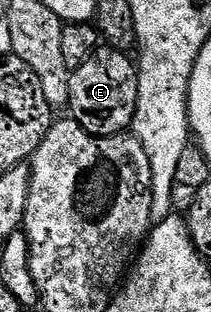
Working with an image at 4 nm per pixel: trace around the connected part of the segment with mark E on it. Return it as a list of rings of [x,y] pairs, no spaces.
[[[103,47],[78,66],[74,74],[70,74],[70,104],[75,105],[80,125],[85,127],[94,137],[114,137],[123,135],[132,128],[138,111],[139,72],[136,62],[127,58],[126,52],[110,47]]]

